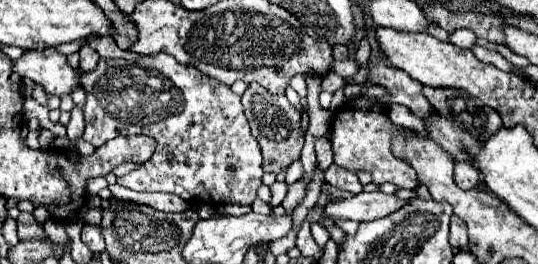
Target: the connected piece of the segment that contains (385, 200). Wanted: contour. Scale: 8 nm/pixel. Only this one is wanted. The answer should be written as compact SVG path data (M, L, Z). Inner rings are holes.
M382 191L374 193L358 193L350 199L336 199L326 205L328 217L342 217L354 221L374 221L386 217L398 209L402 209L408 199L400 199L396 195L386 195Z

